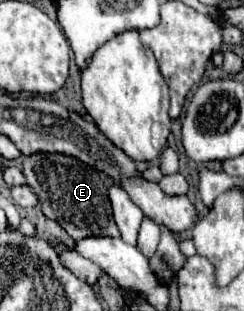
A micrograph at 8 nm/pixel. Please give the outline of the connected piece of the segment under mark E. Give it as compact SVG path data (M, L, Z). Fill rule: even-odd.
M32 153L24 159L22 173L26 185L32 187L32 193L38 199L42 213L56 221L72 239L82 237L118 237L118 227L112 217L112 207L108 199L108 187L100 175L82 165L76 157L66 157L58 153Z

